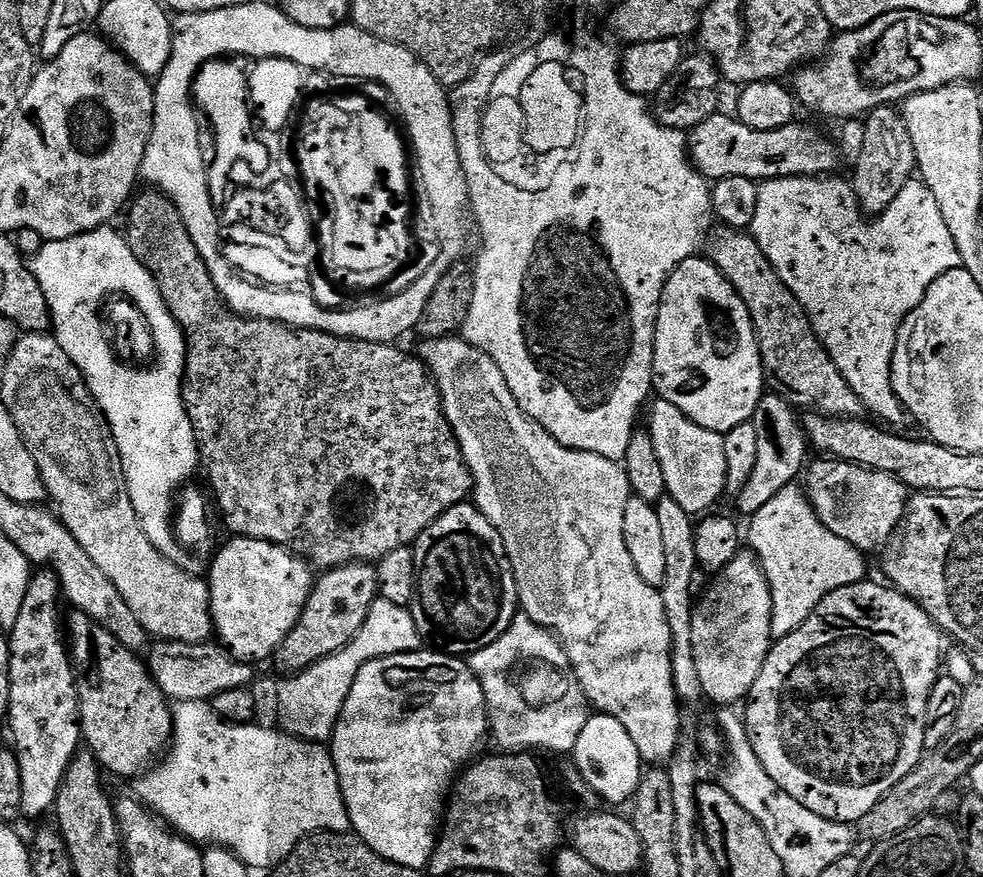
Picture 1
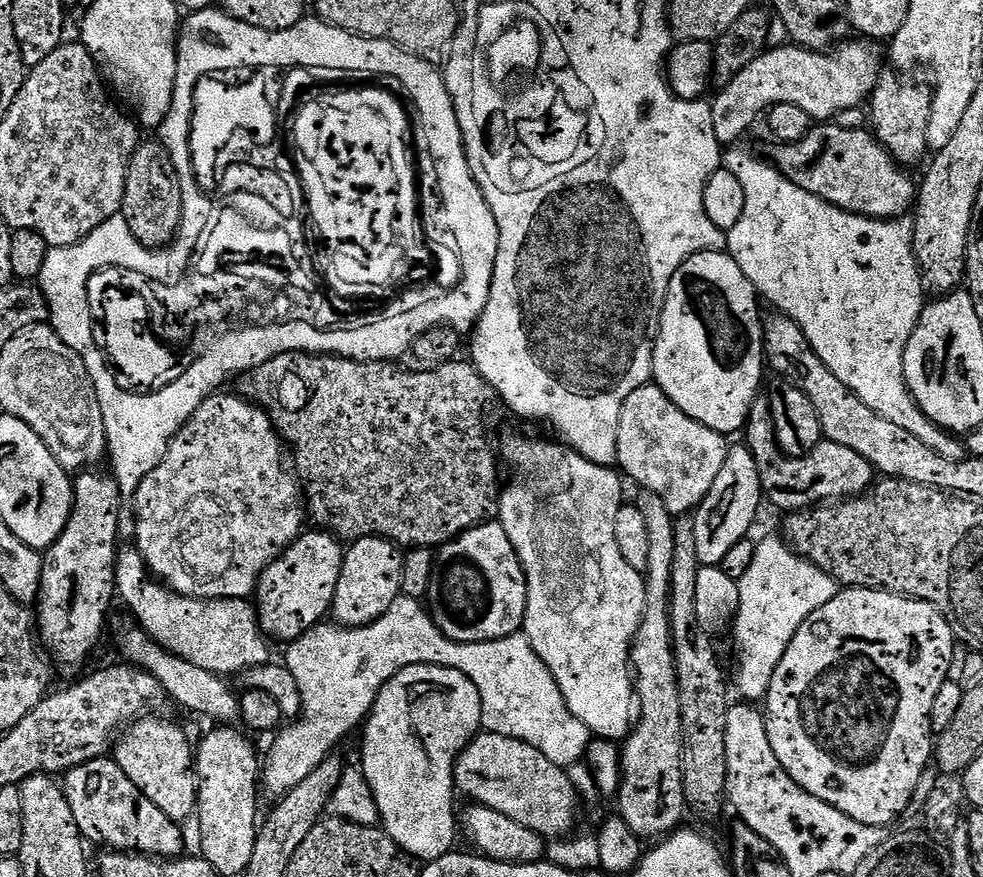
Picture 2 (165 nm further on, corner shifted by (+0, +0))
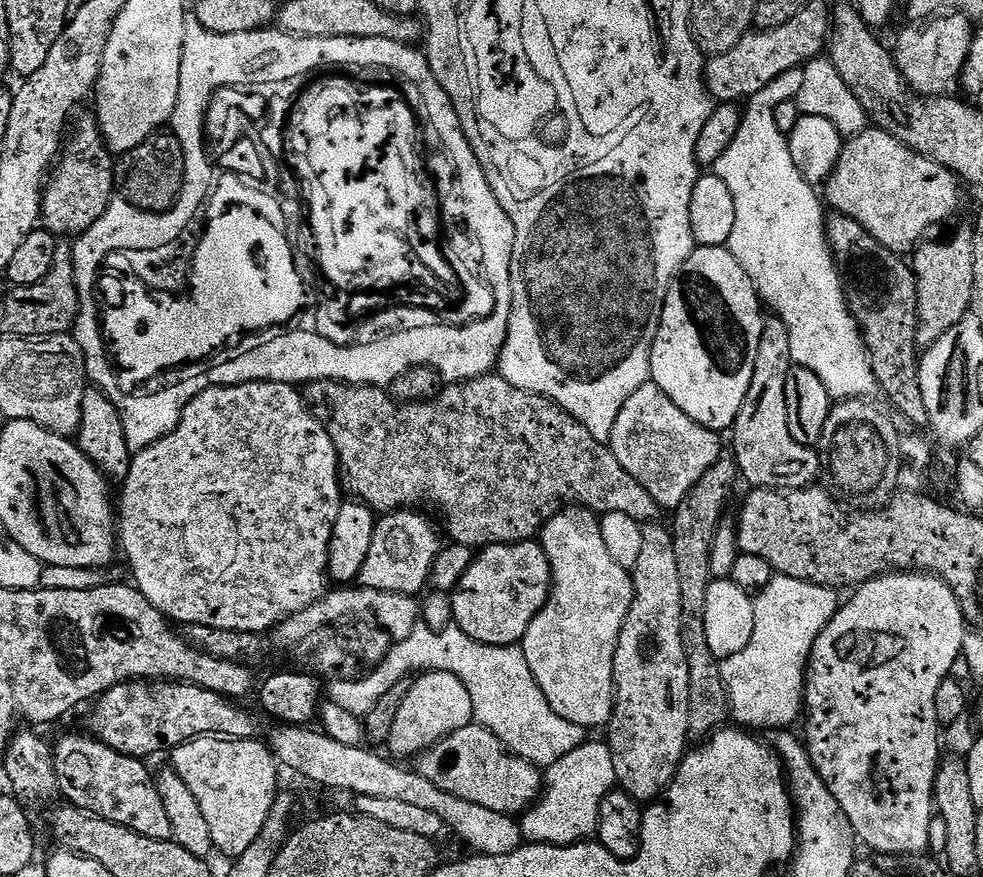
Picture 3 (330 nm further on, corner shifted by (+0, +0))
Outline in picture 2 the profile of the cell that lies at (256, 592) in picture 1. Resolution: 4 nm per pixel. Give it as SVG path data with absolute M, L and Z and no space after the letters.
M327 530L311 531L305 531L278 559L270 562L270 566L266 566L266 570L260 575L260 583L256 585L254 593L256 619L260 621L260 626L265 633L273 637L276 635L278 639L284 640L283 642L296 640L321 623L331 613L334 594L338 590L338 578L342 574L342 562L346 551L345 545Z

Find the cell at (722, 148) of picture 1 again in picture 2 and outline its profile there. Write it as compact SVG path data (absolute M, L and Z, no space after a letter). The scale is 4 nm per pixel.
M820 122L808 131L798 142L793 144L775 145L771 163L794 186L822 198L834 208L841 208L859 216L869 216L875 220L894 220L905 215L904 212L913 207L918 191L917 181L911 180L903 167L893 160L890 153L885 150L871 131L860 129L844 129L837 122Z

